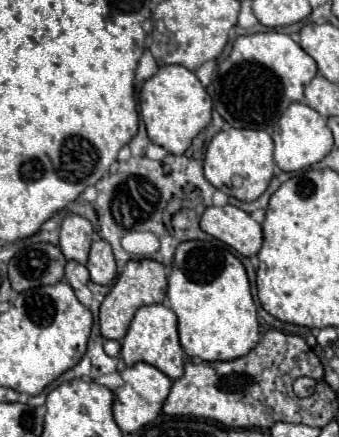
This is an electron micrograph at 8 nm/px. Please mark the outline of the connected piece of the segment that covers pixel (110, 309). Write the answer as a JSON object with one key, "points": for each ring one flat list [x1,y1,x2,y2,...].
{"points":[[131,259,123,273,117,277,117,283,105,297,99,309,99,325,101,325,101,335,105,339,115,339,121,341,131,325,131,319,135,311,143,305,153,305,153,303,165,303,167,297,167,273,163,263,153,261,153,259]]}

